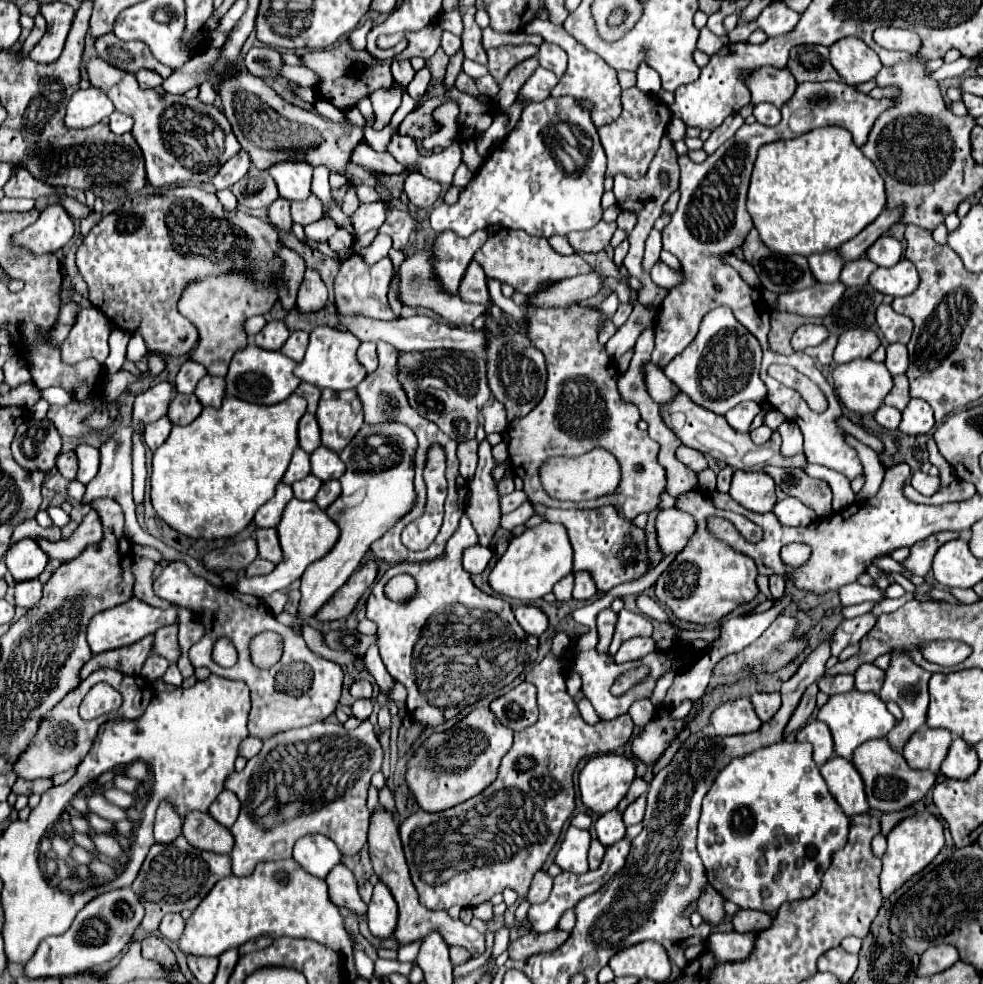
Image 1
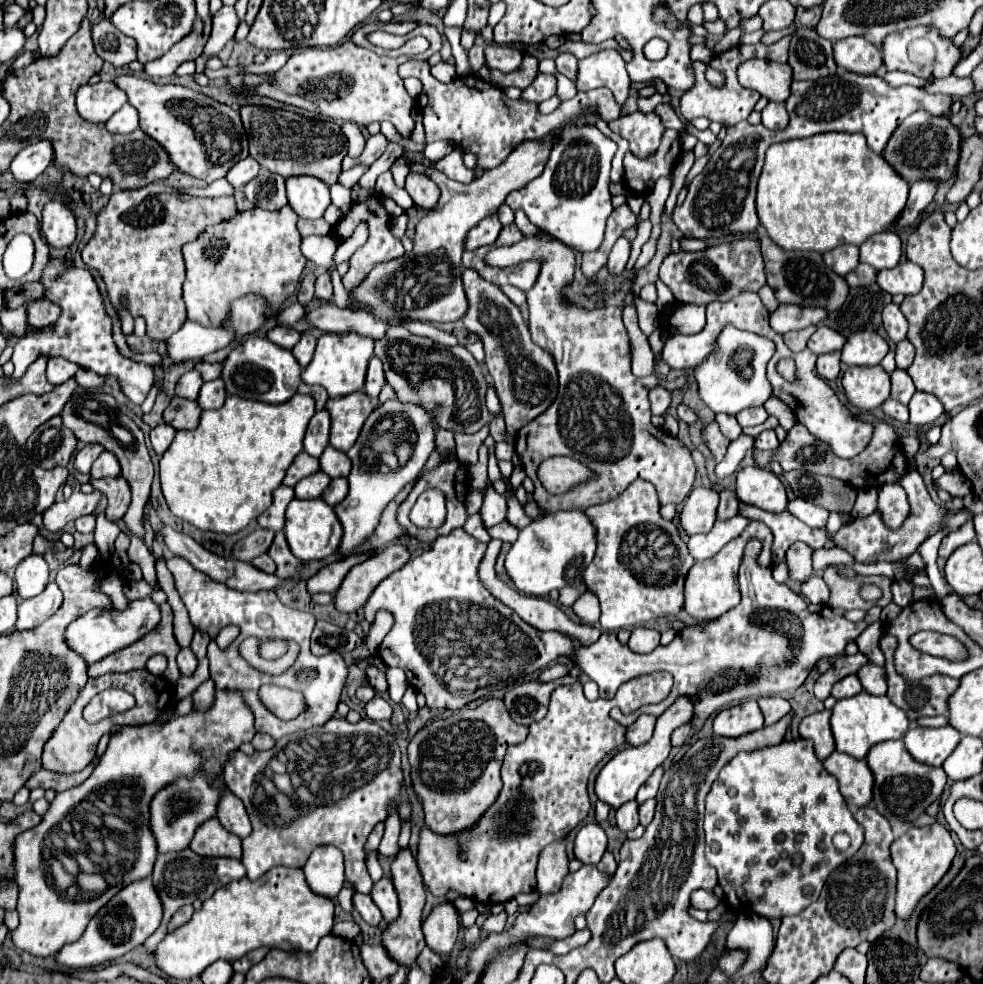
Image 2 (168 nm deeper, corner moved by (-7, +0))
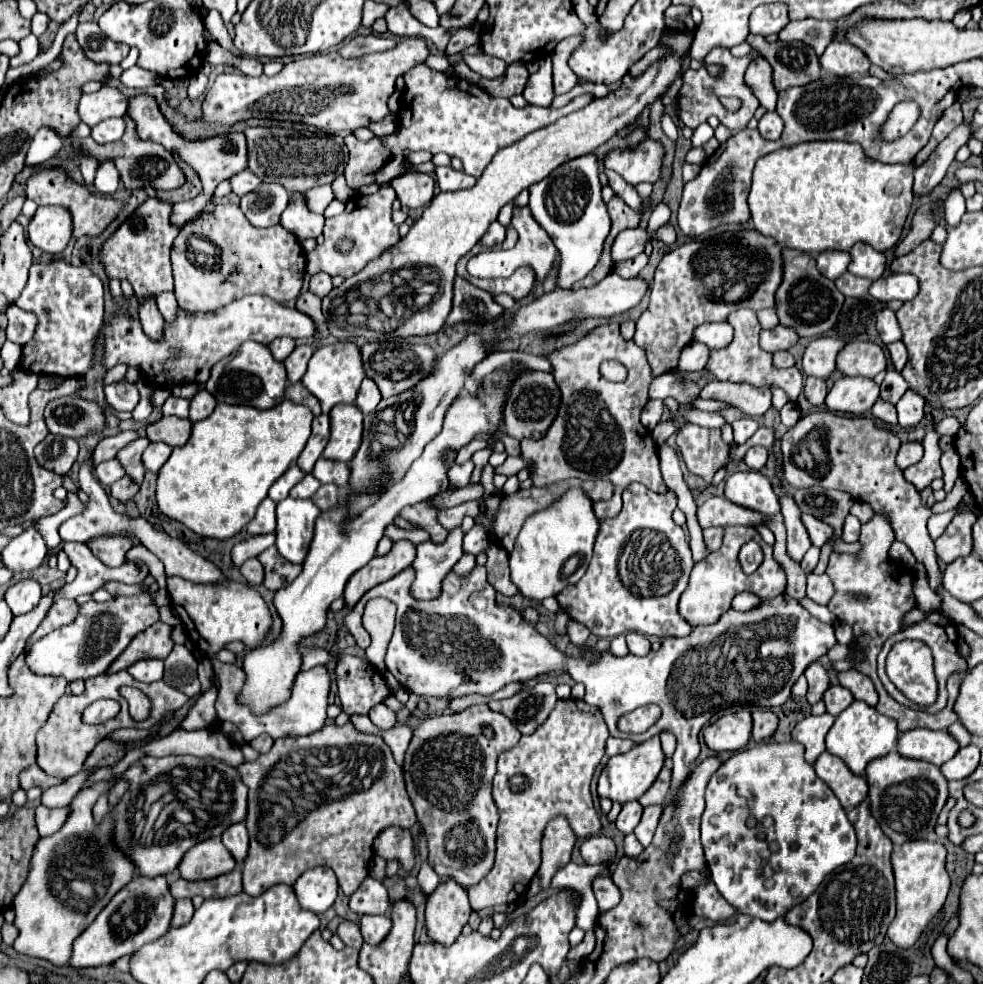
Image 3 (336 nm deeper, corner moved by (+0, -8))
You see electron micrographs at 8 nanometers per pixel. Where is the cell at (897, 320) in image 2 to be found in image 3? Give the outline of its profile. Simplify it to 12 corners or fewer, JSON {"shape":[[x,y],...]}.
{"shape":[[878,312],[878,334],[884,344],[902,336],[894,312]]}

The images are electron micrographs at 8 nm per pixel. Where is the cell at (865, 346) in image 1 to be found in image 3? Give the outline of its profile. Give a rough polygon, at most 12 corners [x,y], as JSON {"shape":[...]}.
{"shape":[[850,342],[836,368],[844,376],[874,378],[886,356],[874,342]]}

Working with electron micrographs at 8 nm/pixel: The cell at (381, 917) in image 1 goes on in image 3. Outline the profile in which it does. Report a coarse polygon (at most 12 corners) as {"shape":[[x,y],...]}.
{"shape":[[368,876],[350,896],[358,916],[384,916],[390,910],[382,882]]}

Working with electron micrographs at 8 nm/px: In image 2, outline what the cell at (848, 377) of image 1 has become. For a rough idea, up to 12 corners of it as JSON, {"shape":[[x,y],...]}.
{"shape":[[853,366],[841,384],[859,410],[879,408],[891,390],[881,366]]}

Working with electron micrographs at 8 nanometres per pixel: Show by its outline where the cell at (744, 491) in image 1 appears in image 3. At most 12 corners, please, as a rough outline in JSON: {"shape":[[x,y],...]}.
{"shape":[[762,472],[726,478],[730,502],[780,514],[780,502]]}

